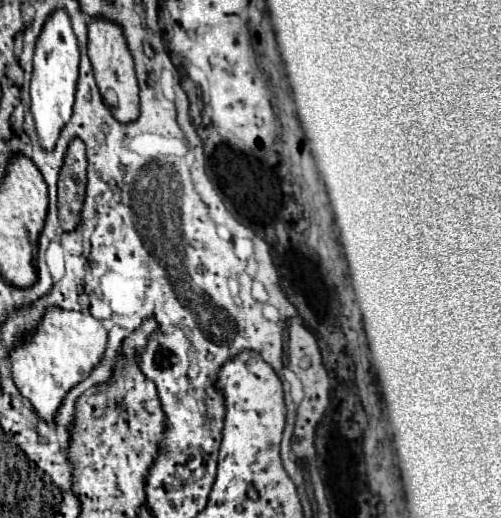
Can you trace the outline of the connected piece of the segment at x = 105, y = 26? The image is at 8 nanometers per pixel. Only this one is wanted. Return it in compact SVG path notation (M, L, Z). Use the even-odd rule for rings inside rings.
M92 19L88 25L88 55L94 69L94 79L100 89L100 95L106 107L112 111L114 119L120 123L132 123L140 117L140 99L138 99L138 81L134 73L134 61L126 47L122 27L108 19Z

